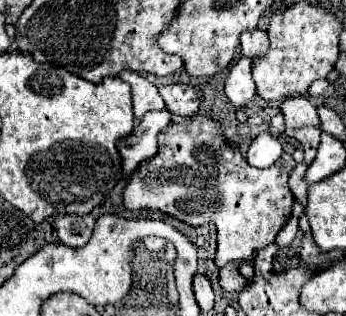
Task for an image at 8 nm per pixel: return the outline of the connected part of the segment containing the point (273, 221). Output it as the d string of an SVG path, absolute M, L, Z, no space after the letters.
M197 114L187 122L173 122L171 126L167 126L159 134L159 152L151 160L143 162L143 166L139 166L127 180L127 186L123 192L123 206L131 212L137 212L143 208L161 210L191 226L203 226L213 222L219 234L215 264L223 268L227 262L249 260L257 250L275 242L277 232L291 218L291 212L293 212L295 198L287 186L287 178L295 168L295 160L291 158L291 154L283 154L273 166L265 170L253 168L247 164L247 160L241 156L237 148L231 148L225 144L225 138L219 126L221 126L219 122L203 114Z

